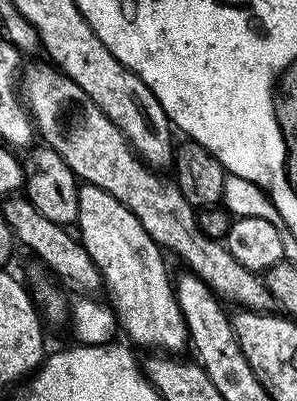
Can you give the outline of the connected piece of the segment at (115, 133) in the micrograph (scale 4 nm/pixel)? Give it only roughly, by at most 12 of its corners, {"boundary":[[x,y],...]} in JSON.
{"boundary":[[49,62],[20,75],[37,134],[227,304],[275,310],[176,182]]}

